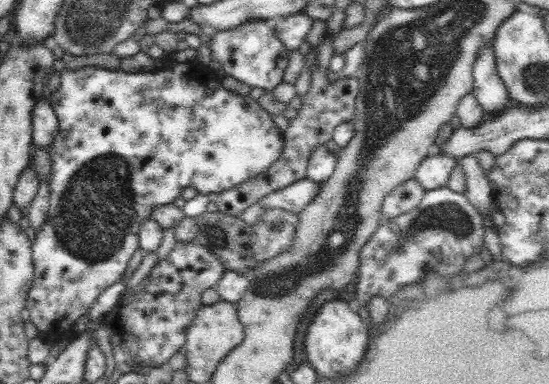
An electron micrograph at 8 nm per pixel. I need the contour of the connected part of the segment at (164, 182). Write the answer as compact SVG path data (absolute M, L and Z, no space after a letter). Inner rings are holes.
M197 59L185 62L171 60L167 66L148 73L126 73L121 69L112 71L110 68L101 68L96 65L82 67L78 70L61 67L60 87L56 91L47 93L59 123L58 135L50 147L50 158L52 158L50 179L48 180L50 208L41 229L36 233L34 243L31 243L35 275L25 303L25 308L30 312L30 321L37 327L38 336L42 340L51 342L56 335L73 329L76 320L81 315L88 314L88 309L96 303L100 293L104 289L108 289L110 285L120 282L132 255L139 248L138 233L141 224L151 218L156 207L173 203L182 195L184 187L192 186L199 193L208 195L212 192L223 192L238 187L256 174L268 171L268 168L280 158L282 148L284 148L284 133L274 123L272 114L262 109L258 100L254 100L247 94L229 90L221 80L222 78L209 65L203 65Z

